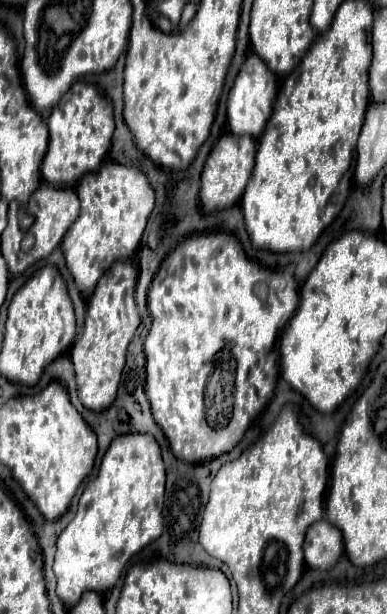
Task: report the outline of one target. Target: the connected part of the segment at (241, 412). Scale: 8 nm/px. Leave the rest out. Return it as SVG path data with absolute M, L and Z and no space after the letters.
M195 233L167 255L147 297L153 323L145 339L145 393L151 401L153 417L163 429L175 457L187 463L211 461L231 451L243 439L251 421L265 409L273 395L279 375L279 355L273 349L297 307L299 293L293 267L271 271L249 261L235 235Z

